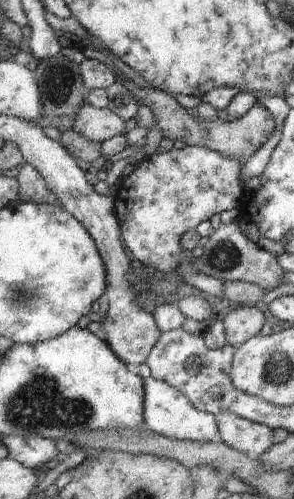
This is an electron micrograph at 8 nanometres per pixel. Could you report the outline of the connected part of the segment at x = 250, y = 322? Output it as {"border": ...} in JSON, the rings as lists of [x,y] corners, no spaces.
{"border":[[[244,306],[233,309],[223,322],[228,343],[238,348],[261,333],[265,327],[265,315],[254,306]]]}

